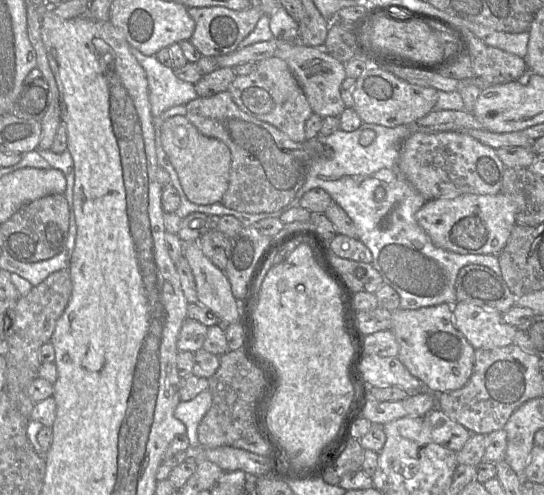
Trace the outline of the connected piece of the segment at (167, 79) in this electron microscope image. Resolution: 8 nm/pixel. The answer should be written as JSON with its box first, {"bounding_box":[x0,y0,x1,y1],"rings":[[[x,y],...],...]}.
{"bounding_box":[131,47,198,117],"rings":[[[133,47],[131,53],[146,73],[153,117],[171,107],[186,105],[198,97],[194,84],[177,78],[174,69],[161,64],[154,55],[144,55]]]}

